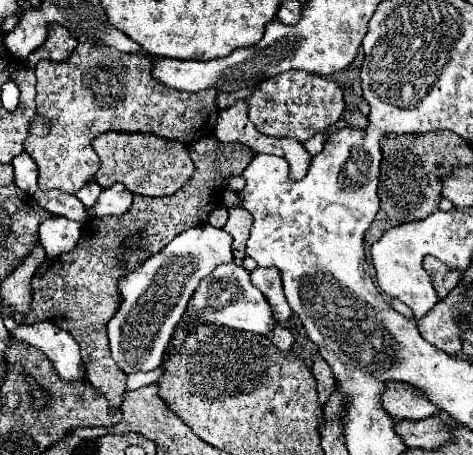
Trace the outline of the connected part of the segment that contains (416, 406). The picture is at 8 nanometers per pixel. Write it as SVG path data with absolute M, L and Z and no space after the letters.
M386 381L380 403L386 409L386 413L396 421L420 421L438 413L438 409L422 393L418 393L418 389L412 389L410 385L398 381Z

